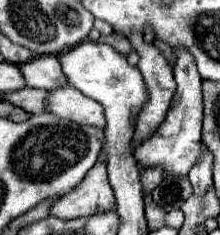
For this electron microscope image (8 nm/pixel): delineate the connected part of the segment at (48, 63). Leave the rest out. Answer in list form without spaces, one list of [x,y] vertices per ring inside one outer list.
[[[38,56],[26,64],[18,64],[18,68],[28,88],[54,90],[56,86],[64,86],[64,74],[56,56]]]

